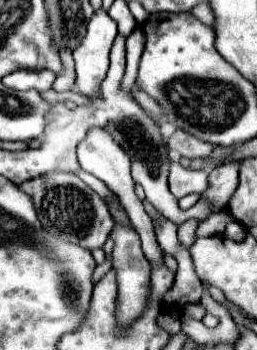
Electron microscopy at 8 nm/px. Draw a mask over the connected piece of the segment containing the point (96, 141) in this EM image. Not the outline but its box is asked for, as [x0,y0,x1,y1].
[78,127,164,265]

